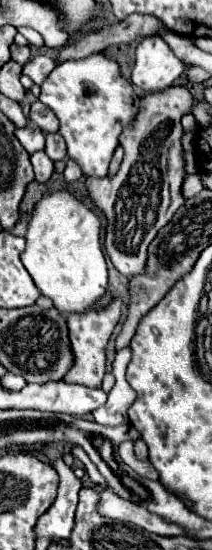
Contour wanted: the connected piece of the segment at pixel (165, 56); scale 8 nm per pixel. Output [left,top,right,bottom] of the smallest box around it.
[132,36,186,92]

